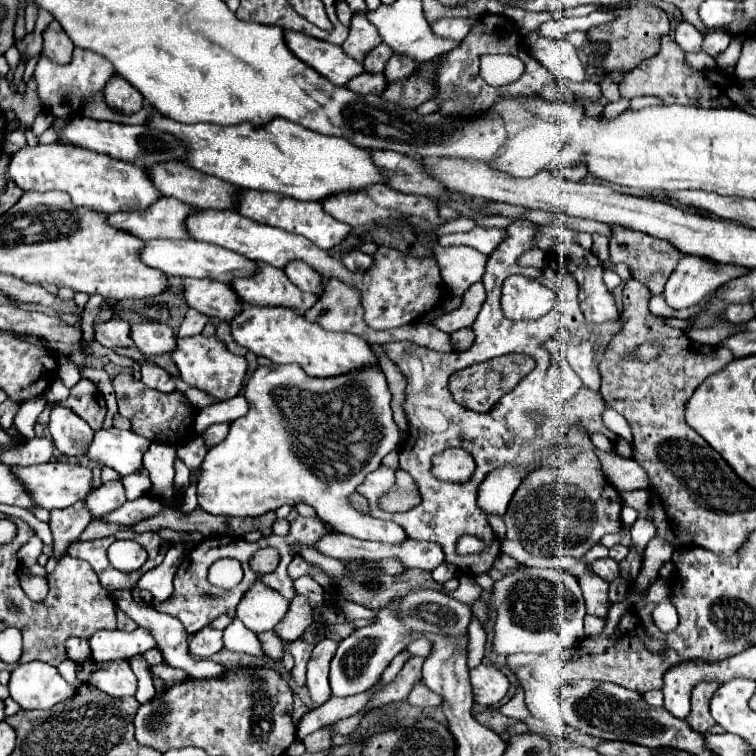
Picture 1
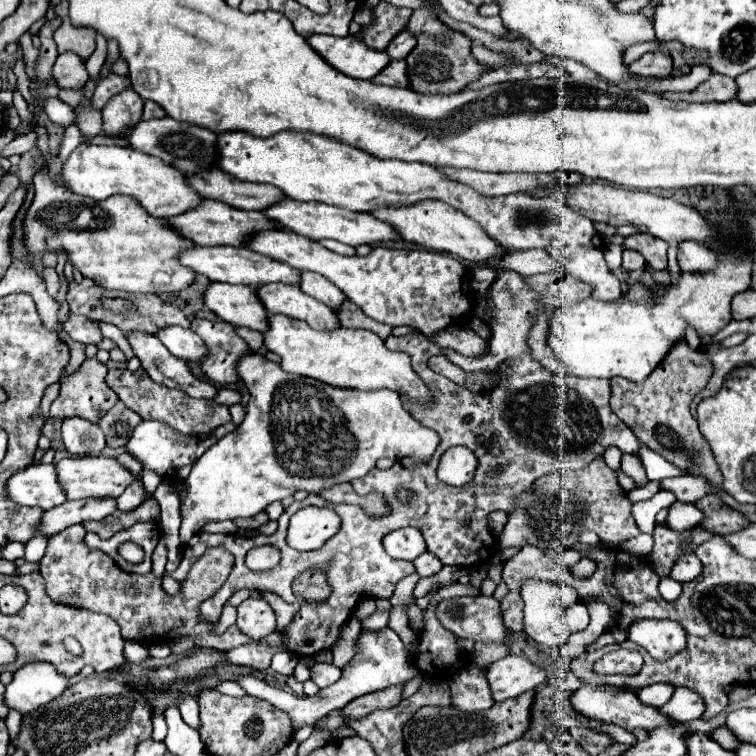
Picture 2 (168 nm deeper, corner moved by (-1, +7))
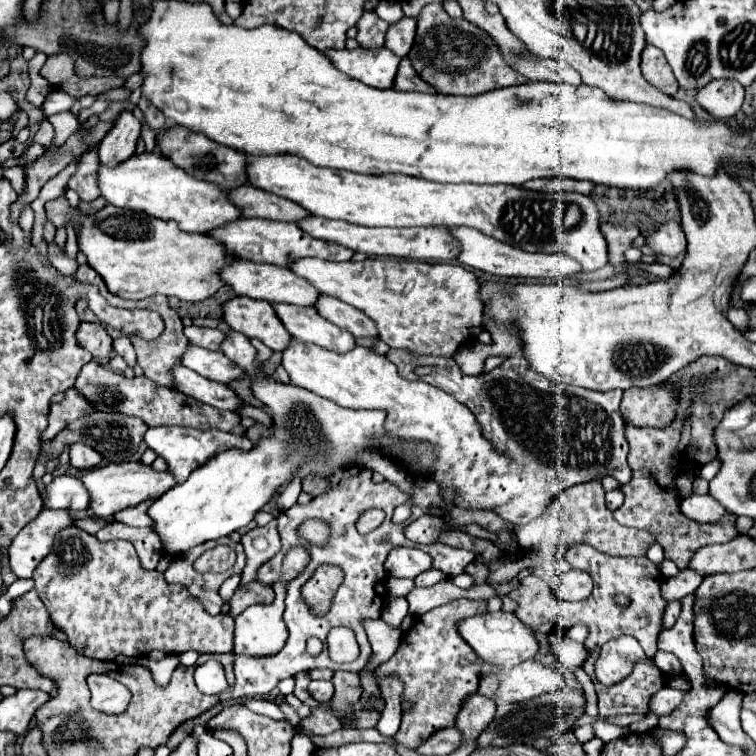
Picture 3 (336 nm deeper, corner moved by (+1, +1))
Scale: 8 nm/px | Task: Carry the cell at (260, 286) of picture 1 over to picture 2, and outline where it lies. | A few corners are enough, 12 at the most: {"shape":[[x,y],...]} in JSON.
{"shape":[[264,284],[258,296],[270,314],[316,330],[340,328],[328,306],[298,286]]}

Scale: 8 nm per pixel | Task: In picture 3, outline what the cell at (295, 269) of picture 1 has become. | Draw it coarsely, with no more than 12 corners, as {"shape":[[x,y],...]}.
{"shape":[[320,294],[314,308],[354,336],[376,336],[374,322],[354,306]]}

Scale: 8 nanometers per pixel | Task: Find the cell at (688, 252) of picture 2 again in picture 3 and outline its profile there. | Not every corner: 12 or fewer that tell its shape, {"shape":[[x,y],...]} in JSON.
{"shape":[[664,222],[646,234],[654,254],[678,258],[686,236],[676,222]]}

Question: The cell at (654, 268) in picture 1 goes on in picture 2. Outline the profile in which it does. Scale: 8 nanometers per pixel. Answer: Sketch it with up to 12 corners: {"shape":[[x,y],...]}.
{"shape":[[648,234],[626,238],[640,252],[652,270],[664,270],[668,246]]}

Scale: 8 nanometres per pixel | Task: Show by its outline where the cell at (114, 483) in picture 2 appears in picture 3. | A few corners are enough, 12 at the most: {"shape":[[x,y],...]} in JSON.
{"shape":[[140,462],[78,476],[88,512],[112,518],[176,484]]}

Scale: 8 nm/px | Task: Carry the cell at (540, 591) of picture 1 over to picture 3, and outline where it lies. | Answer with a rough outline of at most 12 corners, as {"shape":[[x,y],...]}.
{"shape":[[548,634],[548,644],[568,670],[586,660],[584,644],[562,634]]}

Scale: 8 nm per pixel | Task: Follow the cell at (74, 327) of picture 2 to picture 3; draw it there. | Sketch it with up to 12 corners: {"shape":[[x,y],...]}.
{"shape":[[80,324],[76,340],[96,360],[112,350],[112,338],[100,324]]}

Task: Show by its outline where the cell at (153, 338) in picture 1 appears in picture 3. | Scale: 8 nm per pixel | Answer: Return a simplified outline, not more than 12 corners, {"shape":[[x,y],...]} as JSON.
{"shape":[[188,344],[182,364],[216,382],[242,378],[222,352]]}

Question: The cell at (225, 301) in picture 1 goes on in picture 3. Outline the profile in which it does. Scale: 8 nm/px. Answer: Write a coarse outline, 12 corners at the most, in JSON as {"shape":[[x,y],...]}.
{"shape":[[236,296],[222,320],[282,352],[290,334],[266,300]]}

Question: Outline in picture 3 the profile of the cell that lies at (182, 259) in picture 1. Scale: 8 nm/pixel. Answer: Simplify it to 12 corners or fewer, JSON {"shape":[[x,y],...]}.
{"shape":[[232,260],[218,276],[238,296],[314,306],[308,280],[276,264]]}

